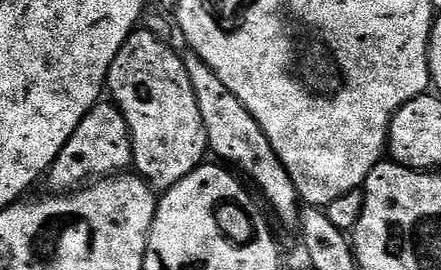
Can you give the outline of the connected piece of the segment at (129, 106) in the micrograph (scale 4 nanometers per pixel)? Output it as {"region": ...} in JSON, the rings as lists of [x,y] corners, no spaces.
{"region":[[[137,29],[125,41],[122,49],[118,49],[118,57],[114,57],[114,65],[110,65],[106,91],[111,102],[115,103],[122,117],[126,117],[128,122],[128,132],[132,138],[132,167],[135,174],[152,184],[157,192],[167,191],[175,183],[182,181],[182,177],[186,177],[194,168],[205,162],[204,155],[209,154],[206,125],[202,125],[202,109],[198,109],[198,97],[194,97],[190,73],[186,73],[181,52],[167,47],[154,32]]]}

